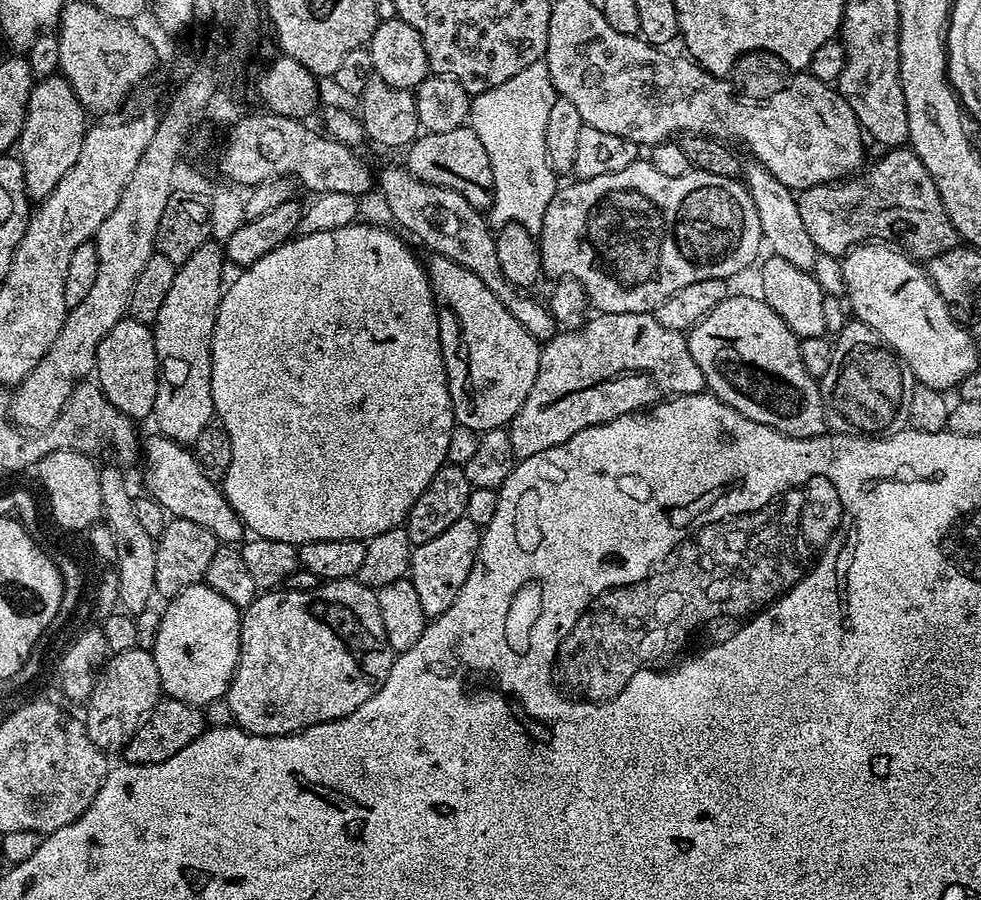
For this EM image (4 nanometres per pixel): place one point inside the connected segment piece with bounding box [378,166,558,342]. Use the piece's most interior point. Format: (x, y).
(443, 220)

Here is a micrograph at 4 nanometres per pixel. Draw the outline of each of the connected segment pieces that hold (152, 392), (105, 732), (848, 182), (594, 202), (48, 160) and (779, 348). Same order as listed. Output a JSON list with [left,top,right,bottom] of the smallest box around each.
[[94,318,160,422],[82,647,161,754],[799,146,961,258],[538,158,762,314],[18,75,86,202],[687,294,825,438]]

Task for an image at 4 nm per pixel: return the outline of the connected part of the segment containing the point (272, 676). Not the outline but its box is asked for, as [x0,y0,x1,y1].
[226,578,394,736]

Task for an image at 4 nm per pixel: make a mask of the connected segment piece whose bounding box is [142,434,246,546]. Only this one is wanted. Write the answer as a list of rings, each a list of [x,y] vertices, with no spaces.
[[[152,434],[145,444],[143,441],[142,460],[144,456],[144,484],[148,487],[145,488],[147,495],[158,501],[169,517],[198,522],[198,526],[206,526],[206,530],[210,530],[210,534],[214,534],[217,541],[228,546],[239,545],[246,536],[243,522],[224,497],[221,485],[202,474],[196,459],[184,460],[184,452],[185,445],[159,434]]]

